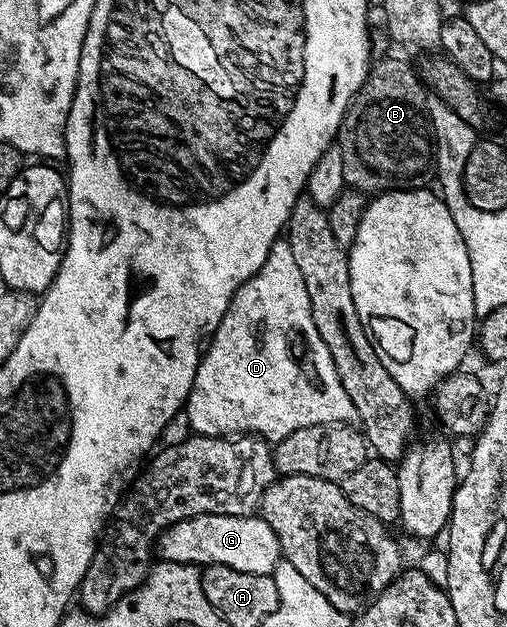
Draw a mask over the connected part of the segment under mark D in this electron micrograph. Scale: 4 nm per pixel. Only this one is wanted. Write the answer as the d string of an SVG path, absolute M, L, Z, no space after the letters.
M285 238L276 240L272 249L268 249L264 265L260 265L258 272L244 281L240 289L236 289L220 325L201 352L190 397L186 400L184 419L185 415L193 434L219 437L253 435L271 445L288 437L288 433L308 425L350 425L357 420L356 409L348 393L344 393L344 385L336 373L332 353L328 353L328 345L324 345L320 333L316 333L308 288L304 285L304 277L292 258L292 249Z

